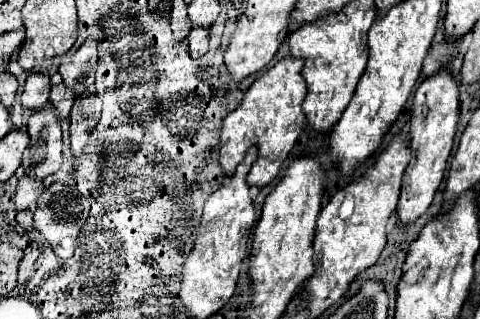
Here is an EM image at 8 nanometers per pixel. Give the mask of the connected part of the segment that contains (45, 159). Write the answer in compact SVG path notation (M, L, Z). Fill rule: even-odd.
M38 111L28 121L30 145L22 157L28 177L46 179L54 175L62 161L62 131L52 111Z

